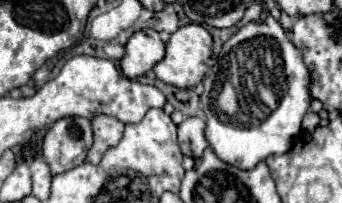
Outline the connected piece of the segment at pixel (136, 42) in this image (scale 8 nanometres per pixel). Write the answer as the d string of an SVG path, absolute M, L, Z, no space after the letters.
M151 28L135 32L127 42L125 50L127 52L121 60L121 70L131 80L145 76L165 56L165 44L161 42L159 32Z

